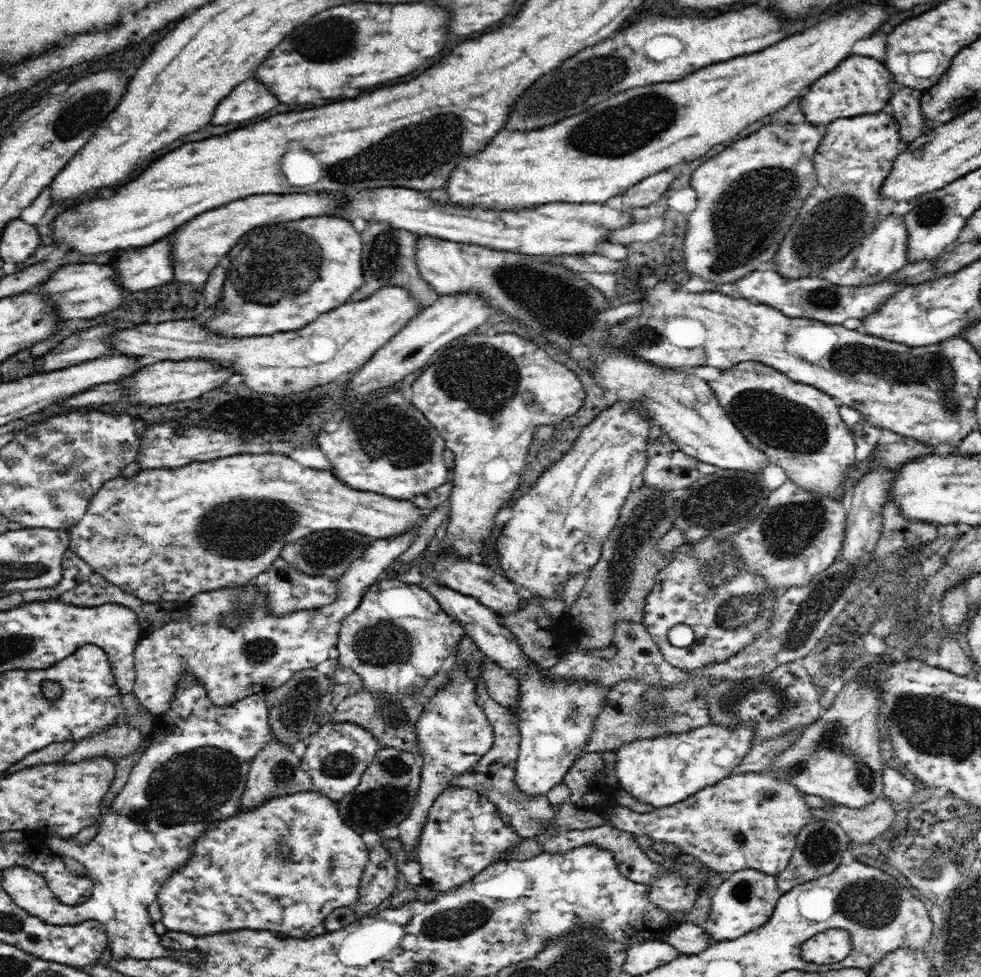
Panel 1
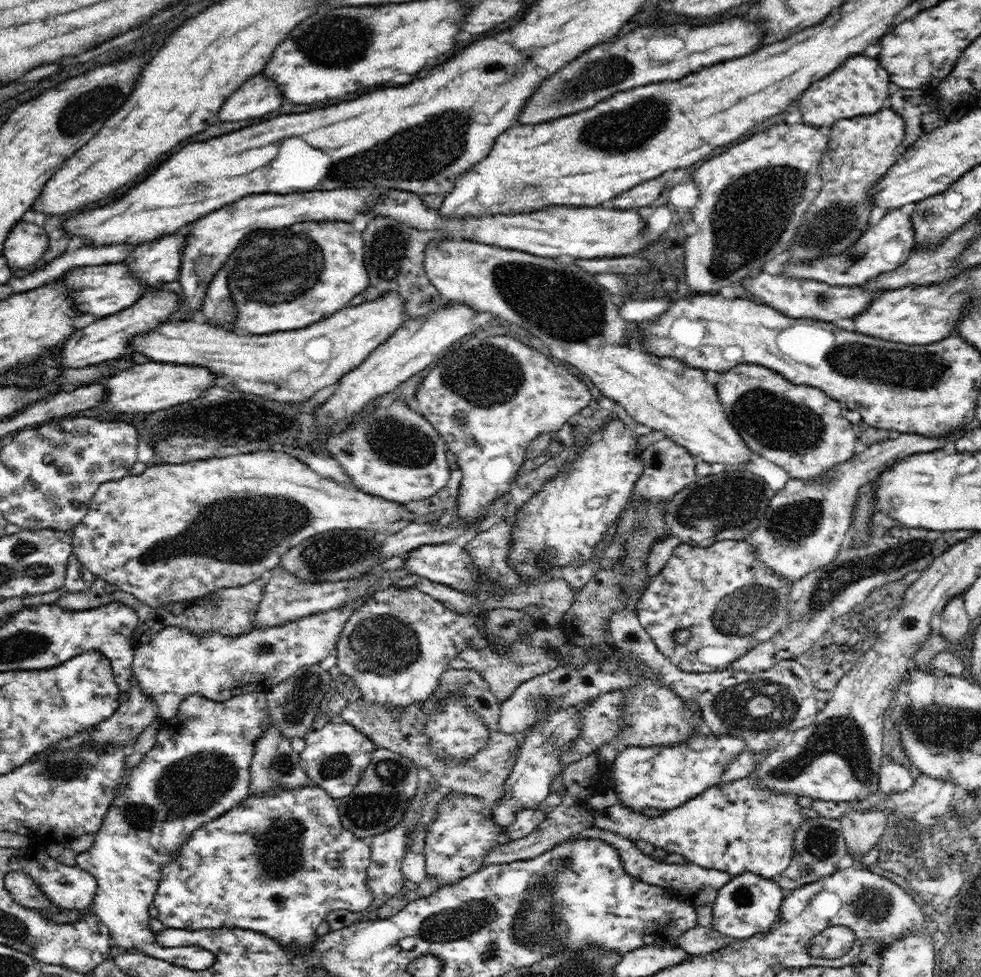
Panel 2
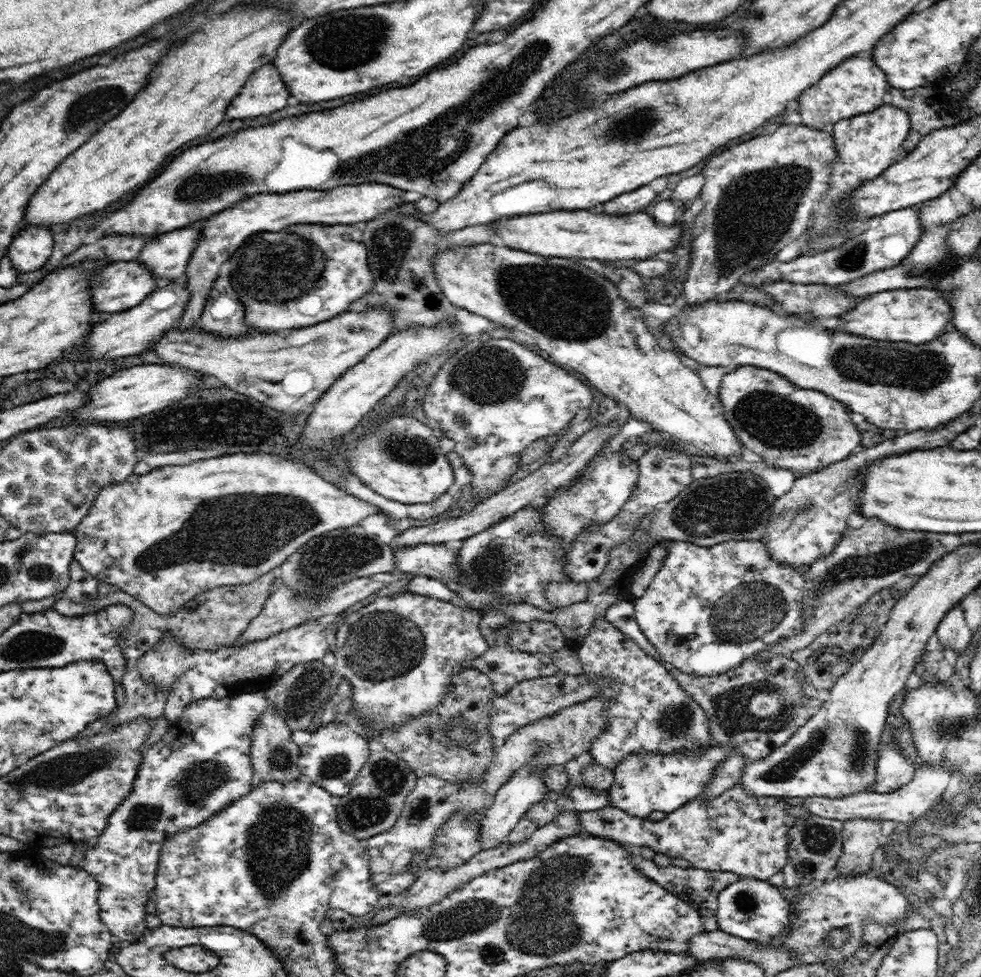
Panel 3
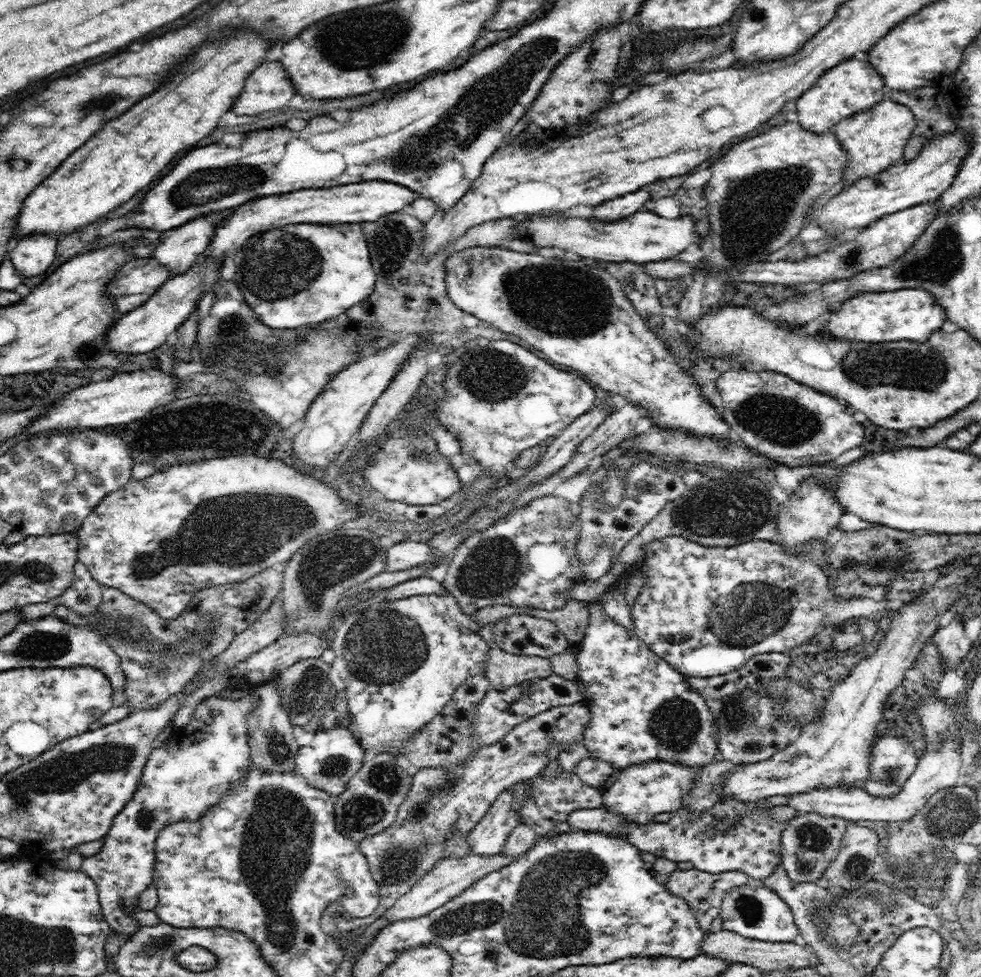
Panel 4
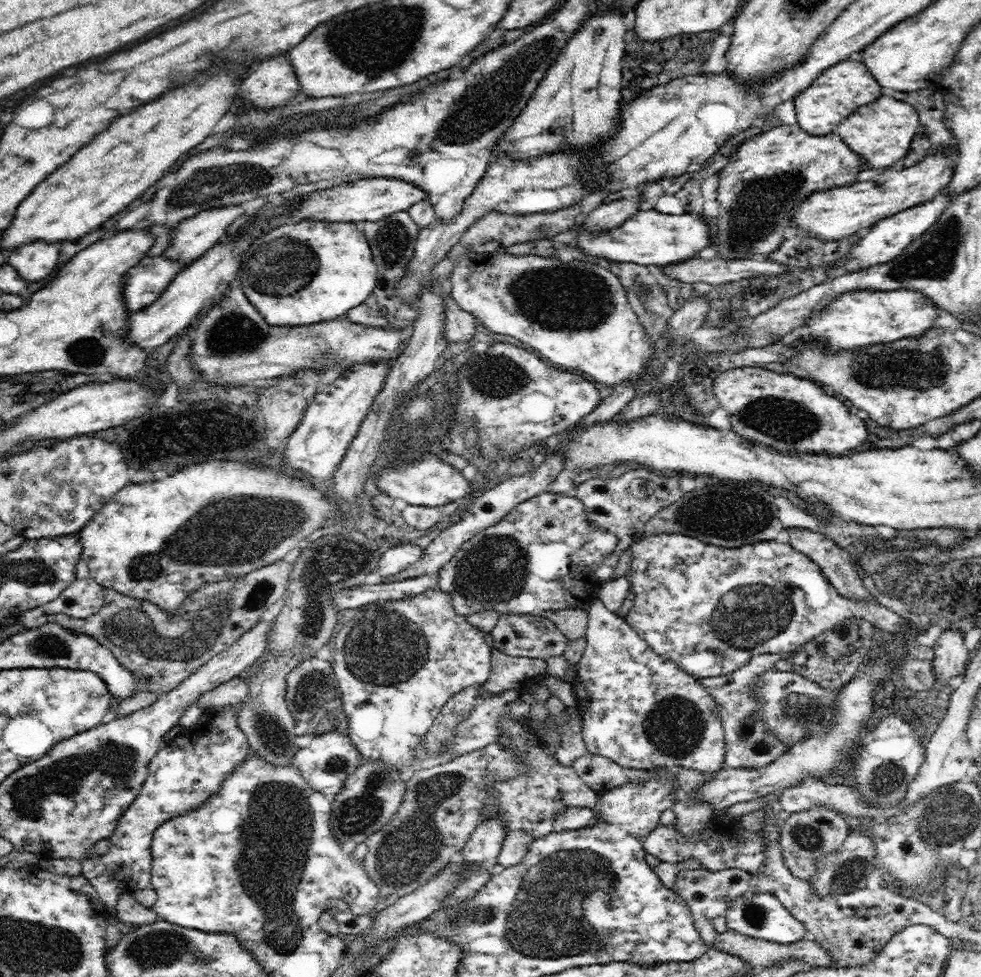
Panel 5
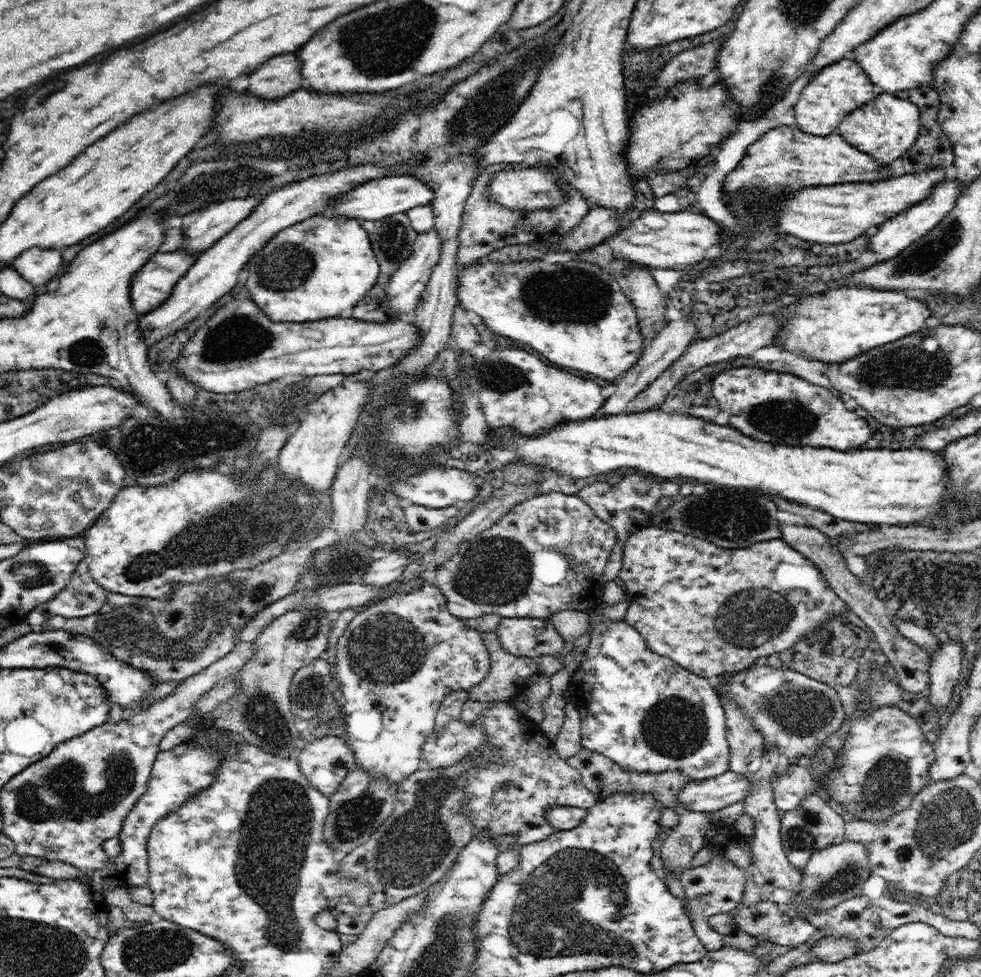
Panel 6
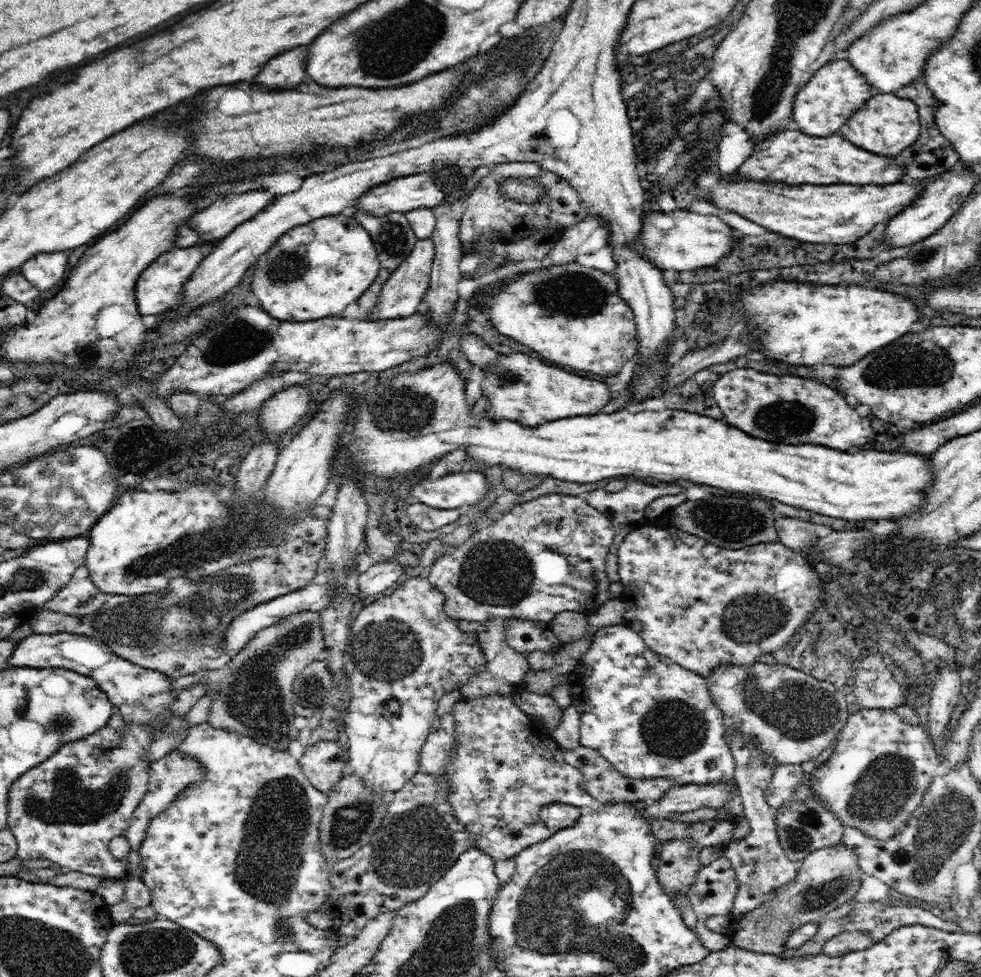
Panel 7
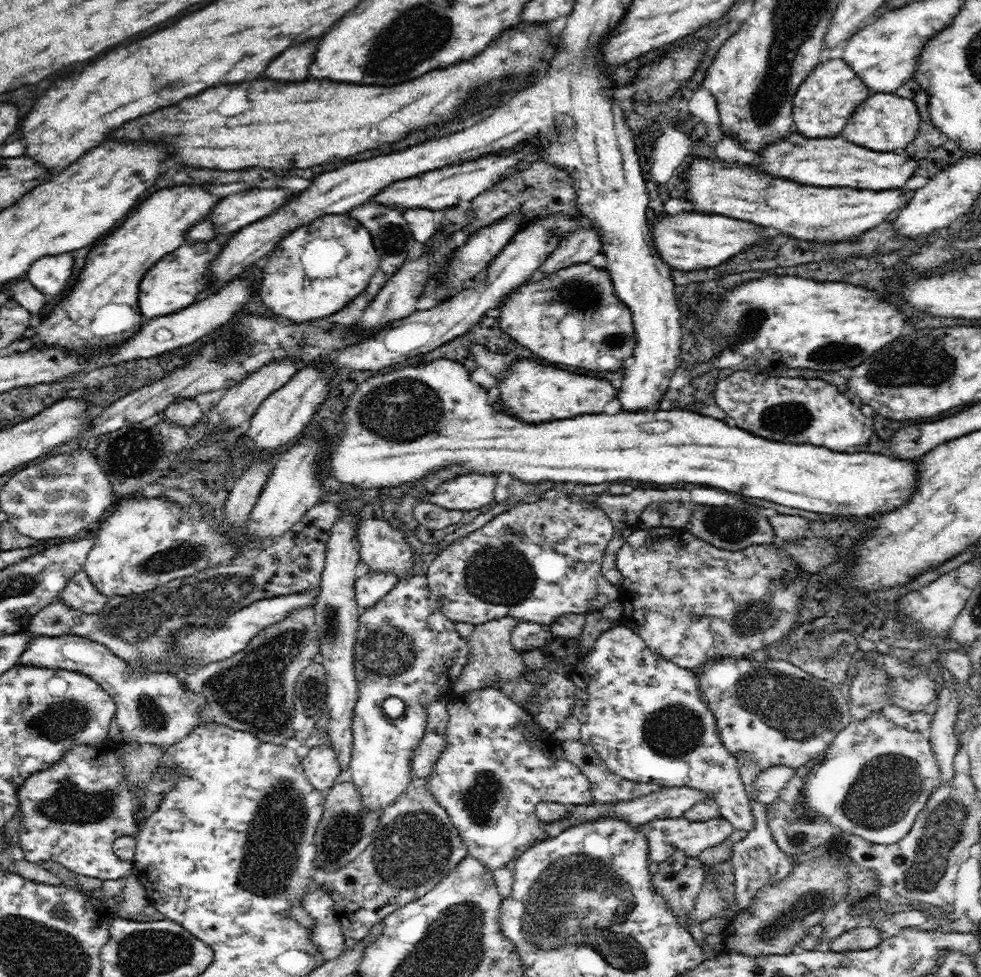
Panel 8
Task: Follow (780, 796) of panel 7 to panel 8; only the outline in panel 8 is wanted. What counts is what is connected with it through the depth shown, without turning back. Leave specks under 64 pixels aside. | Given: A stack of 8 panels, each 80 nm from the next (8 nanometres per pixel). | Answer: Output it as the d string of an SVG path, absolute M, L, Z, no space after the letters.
M780 765L763 770L753 782L753 797L762 804L773 803L781 795L786 783L796 774L796 769Z

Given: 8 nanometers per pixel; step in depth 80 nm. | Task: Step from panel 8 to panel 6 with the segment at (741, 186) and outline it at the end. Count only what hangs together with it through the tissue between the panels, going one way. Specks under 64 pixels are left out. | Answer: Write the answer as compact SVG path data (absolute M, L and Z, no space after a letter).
M928 168L872 182L840 183L825 187L804 187L794 192L792 198L782 202L778 212L778 230L818 244L850 242L864 234L870 226L882 225L886 220L918 204L932 189L945 181L944 168Z

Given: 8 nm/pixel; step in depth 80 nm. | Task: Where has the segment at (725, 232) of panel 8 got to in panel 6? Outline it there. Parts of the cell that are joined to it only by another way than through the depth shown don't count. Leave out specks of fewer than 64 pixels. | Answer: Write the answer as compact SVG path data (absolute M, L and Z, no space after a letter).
M643 210L640 216L632 220L630 227L620 228L606 244L611 247L614 256L641 266L656 268L692 268L688 264L696 264L704 260L704 252L708 248L720 244L720 226L702 214L692 212L658 212L658 210Z

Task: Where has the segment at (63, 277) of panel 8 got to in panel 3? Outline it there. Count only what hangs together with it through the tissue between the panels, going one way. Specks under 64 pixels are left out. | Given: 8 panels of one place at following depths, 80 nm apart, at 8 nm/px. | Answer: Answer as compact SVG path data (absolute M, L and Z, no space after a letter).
M21 226L10 242L7 255L18 272L34 272L48 262L52 246L54 238L50 230L40 226Z

